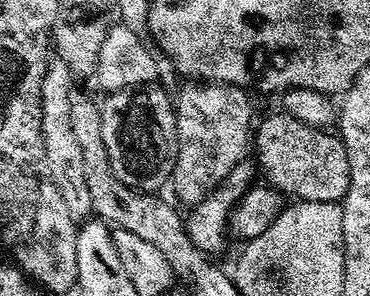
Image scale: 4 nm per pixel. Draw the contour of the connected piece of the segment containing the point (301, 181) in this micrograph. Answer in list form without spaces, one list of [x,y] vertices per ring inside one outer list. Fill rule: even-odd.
[[[281,114],[268,116],[252,135],[252,151],[258,154],[256,163],[261,174],[266,174],[265,182],[286,197],[295,195],[292,197],[298,201],[341,204],[350,184],[348,153],[341,138],[329,130],[304,125],[295,115]]]

